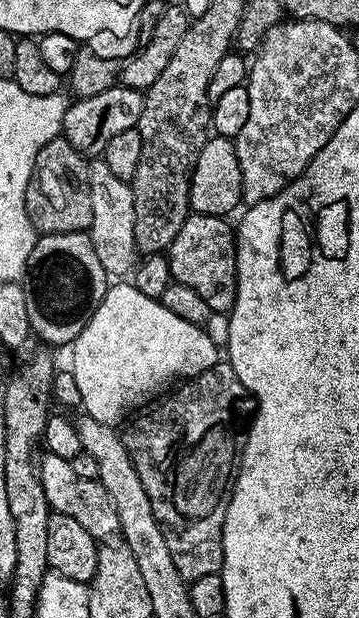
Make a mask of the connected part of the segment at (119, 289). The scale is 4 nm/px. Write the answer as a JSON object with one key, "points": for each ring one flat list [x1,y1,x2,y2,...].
{"points":[[130,282,116,283,119,283,116,287,115,284,108,286,101,305,97,305,93,317,75,338,70,348,69,364,81,391,82,410,93,417,93,421,101,421,110,427,119,425,119,422,122,424,152,401,158,400,172,385,205,373,205,369,221,359,221,347,210,339,209,333,200,324,181,321,177,313,169,313,169,309,165,309,163,302,145,297,145,293,138,291]]}

